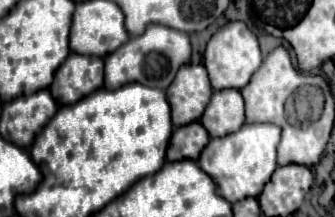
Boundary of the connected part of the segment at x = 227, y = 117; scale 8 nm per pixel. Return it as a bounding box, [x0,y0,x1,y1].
[200,90,244,136]

